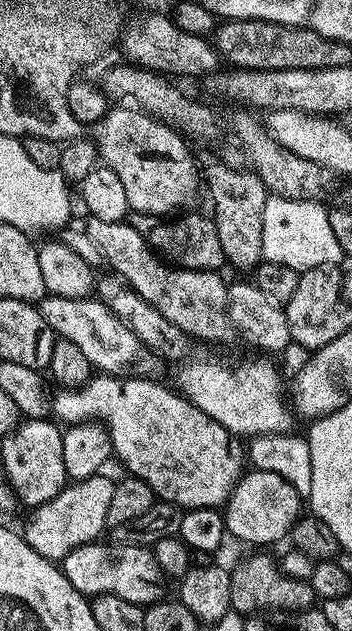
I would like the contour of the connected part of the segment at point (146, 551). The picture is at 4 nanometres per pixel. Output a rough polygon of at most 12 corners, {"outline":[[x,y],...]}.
{"outline":[[95,541],[60,560],[87,597],[163,598],[148,547]]}

